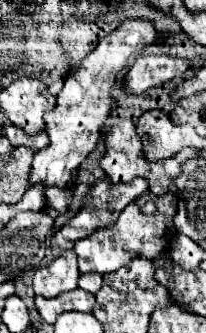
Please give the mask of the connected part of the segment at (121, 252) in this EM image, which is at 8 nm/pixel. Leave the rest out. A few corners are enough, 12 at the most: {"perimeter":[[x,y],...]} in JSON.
{"perimeter":[[173,193],[139,195],[75,243],[79,271],[111,273],[167,247]]}

